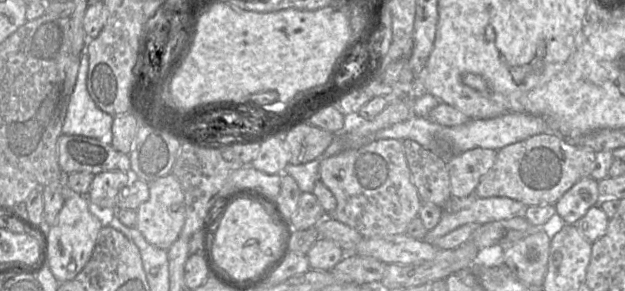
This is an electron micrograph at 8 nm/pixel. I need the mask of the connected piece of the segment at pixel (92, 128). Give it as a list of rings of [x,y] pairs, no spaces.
[[[82,53],[77,80],[69,100],[62,133],[95,138],[105,144],[112,144],[114,117],[102,111],[90,96],[87,90],[88,70],[88,55]]]

